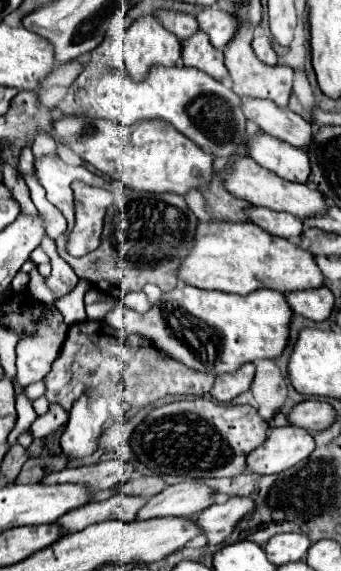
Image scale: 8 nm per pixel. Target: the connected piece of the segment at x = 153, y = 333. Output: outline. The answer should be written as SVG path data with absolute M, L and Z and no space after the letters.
M185 286L163 294L161 300L145 314L117 306L111 314L107 314L105 322L113 328L153 340L157 348L165 350L171 358L177 358L177 362L189 368L217 376L239 370L241 364L247 362L279 358L289 342L291 318L293 310L287 306L285 296L277 290L265 288L251 292L249 296L237 296Z

